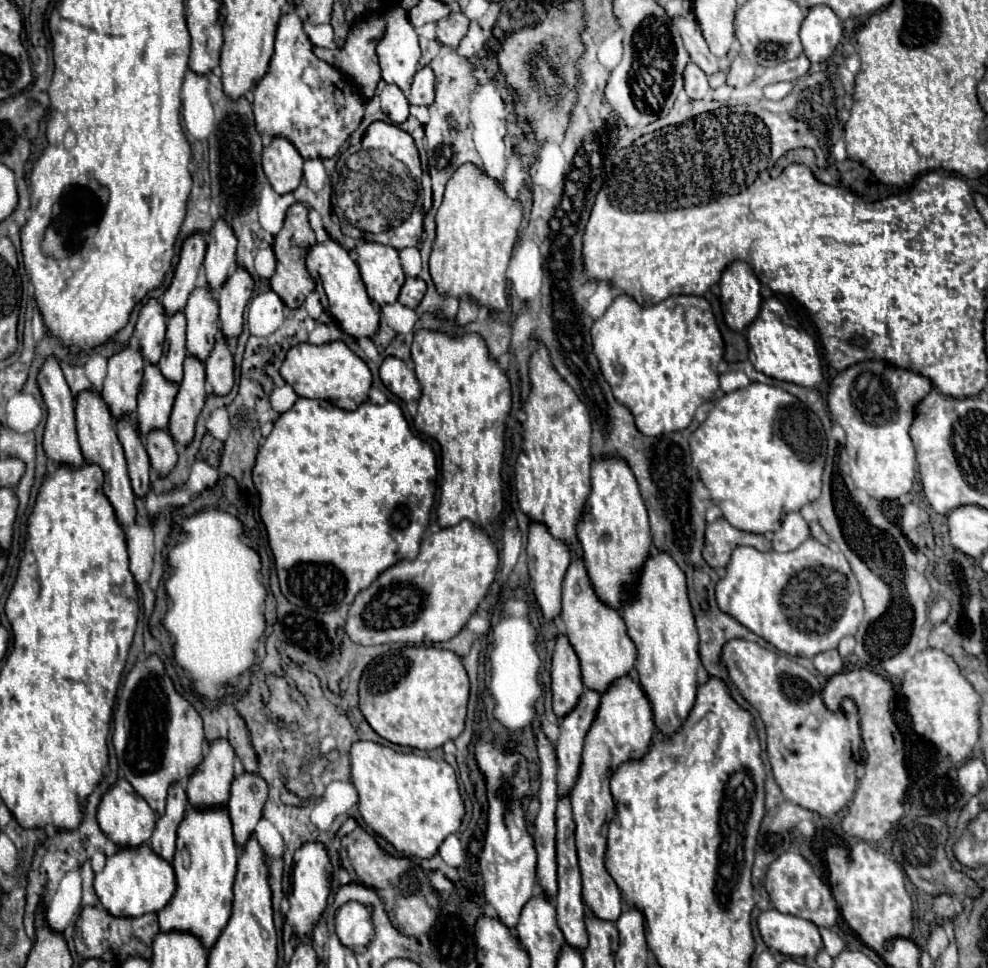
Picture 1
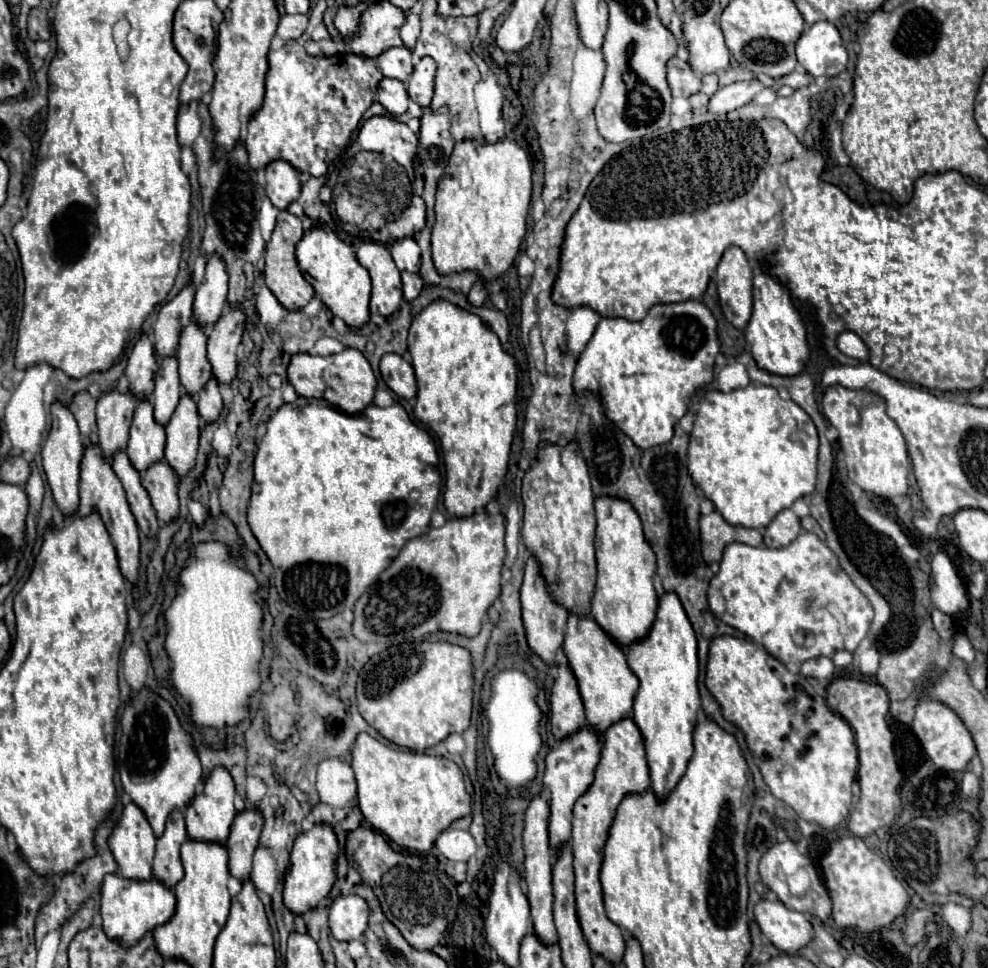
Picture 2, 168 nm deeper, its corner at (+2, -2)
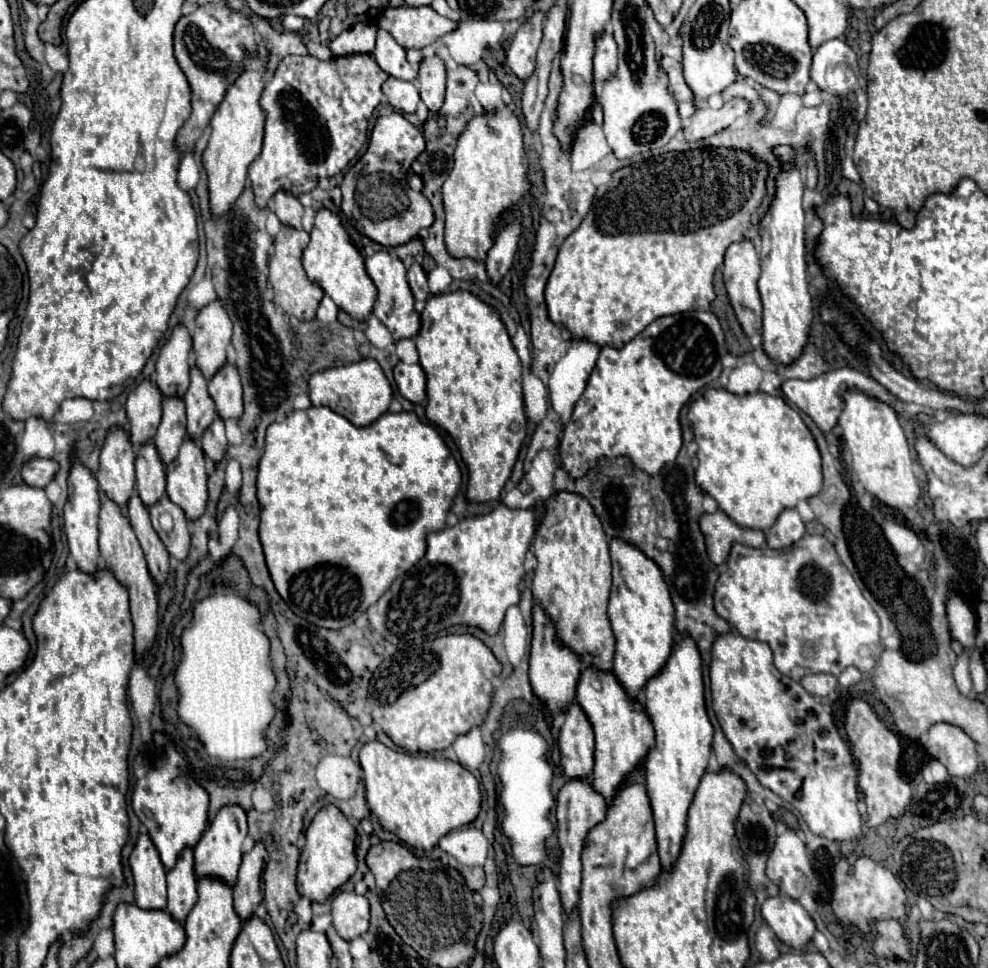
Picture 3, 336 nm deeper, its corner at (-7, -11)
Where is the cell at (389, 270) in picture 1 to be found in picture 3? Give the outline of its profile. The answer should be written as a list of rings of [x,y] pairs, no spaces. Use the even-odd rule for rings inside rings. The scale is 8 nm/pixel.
[[[377,251],[365,259],[365,271],[377,287],[377,301],[373,305],[373,313],[377,315],[377,319],[391,331],[395,341],[405,339],[405,337],[415,337],[421,329],[421,317],[413,307],[415,299],[409,289],[409,283],[405,277],[407,269],[403,267],[401,259],[391,257],[387,251]]]

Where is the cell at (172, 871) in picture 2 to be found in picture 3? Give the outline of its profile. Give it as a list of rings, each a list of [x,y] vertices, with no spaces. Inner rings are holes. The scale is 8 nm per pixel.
[[[185,849],[179,855],[177,865],[171,871],[167,871],[167,889],[169,889],[167,913],[181,925],[197,901],[195,887],[197,887],[197,877],[193,867],[193,851]]]

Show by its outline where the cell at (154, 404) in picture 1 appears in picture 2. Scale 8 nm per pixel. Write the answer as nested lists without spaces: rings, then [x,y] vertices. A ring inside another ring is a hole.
[[[142,398],[134,412],[130,440],[126,446],[126,452],[128,452],[134,468],[142,472],[144,468],[148,468],[148,464],[162,460],[164,446],[166,446],[164,426],[156,422],[152,402],[148,398]]]

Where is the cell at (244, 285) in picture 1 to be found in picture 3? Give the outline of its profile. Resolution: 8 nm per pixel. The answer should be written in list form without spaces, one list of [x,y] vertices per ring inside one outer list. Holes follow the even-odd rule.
[[[227,363],[211,381],[209,381],[209,395],[215,401],[217,415],[227,419],[241,419],[243,415],[243,391],[241,379],[237,377],[235,365]]]

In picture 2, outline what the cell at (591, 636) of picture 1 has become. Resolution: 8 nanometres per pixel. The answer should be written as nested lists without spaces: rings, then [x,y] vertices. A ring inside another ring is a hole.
[[[570,612],[562,648],[578,680],[580,696],[586,708],[586,720],[590,724],[596,724],[596,728],[604,732],[612,720],[620,720],[620,716],[632,714],[632,700],[638,688],[638,678],[626,662],[624,648],[608,632],[604,632],[592,616],[578,616]]]

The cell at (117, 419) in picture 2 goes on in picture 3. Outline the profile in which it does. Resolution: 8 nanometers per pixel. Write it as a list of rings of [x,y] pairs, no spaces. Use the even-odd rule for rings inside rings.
[[[117,427],[109,431],[101,449],[97,483],[99,493],[121,509],[127,507],[135,493],[135,447],[125,431],[119,431]]]

